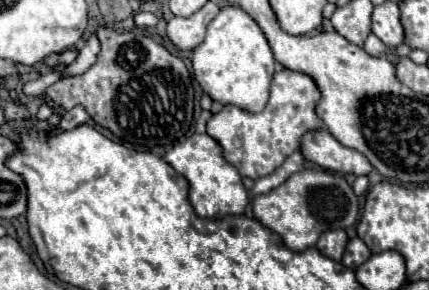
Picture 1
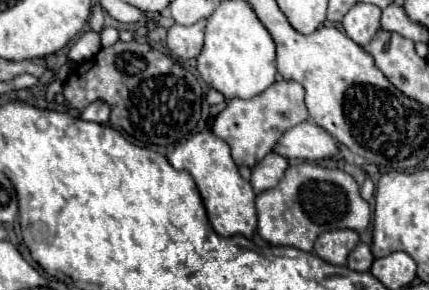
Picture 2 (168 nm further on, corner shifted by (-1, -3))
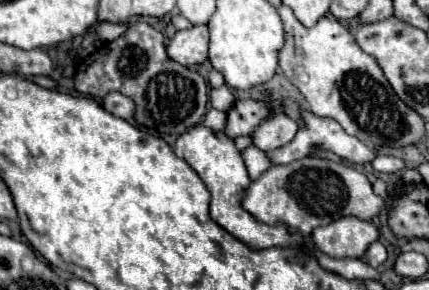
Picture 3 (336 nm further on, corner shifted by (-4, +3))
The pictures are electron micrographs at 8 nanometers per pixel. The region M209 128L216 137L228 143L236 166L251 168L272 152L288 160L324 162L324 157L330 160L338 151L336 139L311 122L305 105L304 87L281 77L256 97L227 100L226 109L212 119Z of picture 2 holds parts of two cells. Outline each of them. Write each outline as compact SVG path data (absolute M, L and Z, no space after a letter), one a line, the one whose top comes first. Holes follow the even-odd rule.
M278 77L274 84L256 97L227 100L226 109L212 119L209 128L216 137L228 143L236 166L246 165L251 168L273 152L274 144L285 131L309 119L304 87L294 80Z
M309 119L285 131L273 152L288 160L324 162L324 157L330 160L337 153L337 144L332 135Z

